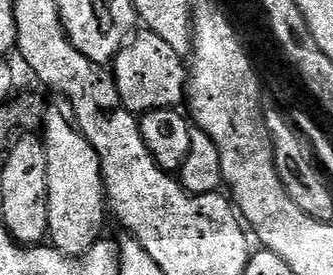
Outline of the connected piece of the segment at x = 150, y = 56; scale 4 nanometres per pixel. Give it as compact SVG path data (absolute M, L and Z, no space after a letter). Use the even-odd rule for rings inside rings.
M138 32L111 65L122 107L138 115L160 109L177 109L180 101L182 104L186 100L189 88L190 70L185 60L165 40L159 39L159 35Z

